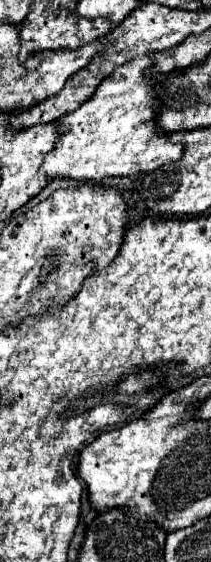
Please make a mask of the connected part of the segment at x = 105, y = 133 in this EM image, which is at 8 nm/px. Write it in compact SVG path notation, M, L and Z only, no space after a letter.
M143 56L117 66L101 80L89 100L53 122L61 134L57 136L55 148L45 154L41 164L39 172L45 178L99 184L113 176L137 176L151 172L181 158L183 146L167 142L165 132L157 130L153 124L159 106L155 96L159 78L141 78L151 64L151 56Z

